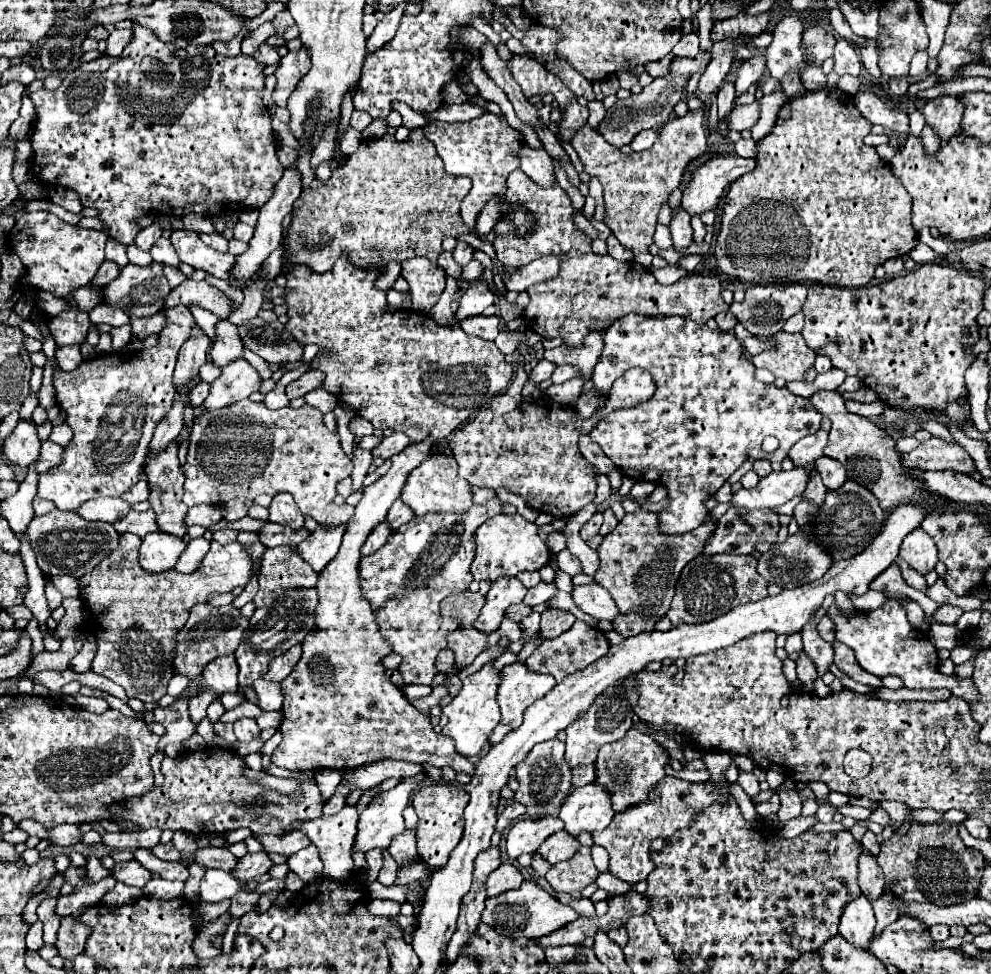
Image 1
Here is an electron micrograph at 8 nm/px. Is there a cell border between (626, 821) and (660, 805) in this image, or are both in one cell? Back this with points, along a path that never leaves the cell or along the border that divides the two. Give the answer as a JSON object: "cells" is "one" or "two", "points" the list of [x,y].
{"cells":"one","points":[[643,812]]}

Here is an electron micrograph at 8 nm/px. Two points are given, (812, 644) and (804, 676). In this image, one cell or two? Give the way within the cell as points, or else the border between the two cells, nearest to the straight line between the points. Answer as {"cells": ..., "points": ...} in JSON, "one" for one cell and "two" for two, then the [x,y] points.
{"cells":"two","points":[[803,651],[805,651],[813,659],[814,665],[817,667],[819,678]]}

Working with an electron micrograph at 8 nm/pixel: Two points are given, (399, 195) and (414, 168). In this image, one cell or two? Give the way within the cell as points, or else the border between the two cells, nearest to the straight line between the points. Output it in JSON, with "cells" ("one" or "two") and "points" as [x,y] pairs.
{"cells":"one","points":[[407,183]]}

